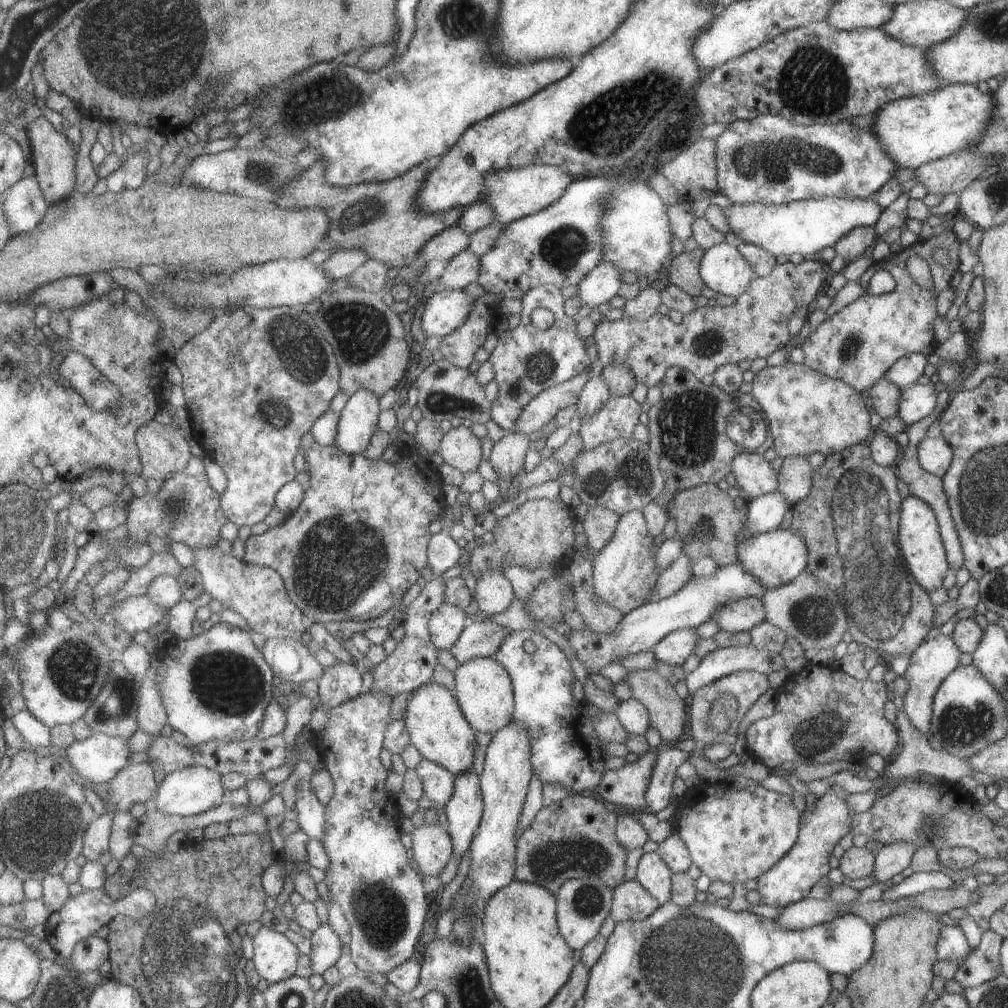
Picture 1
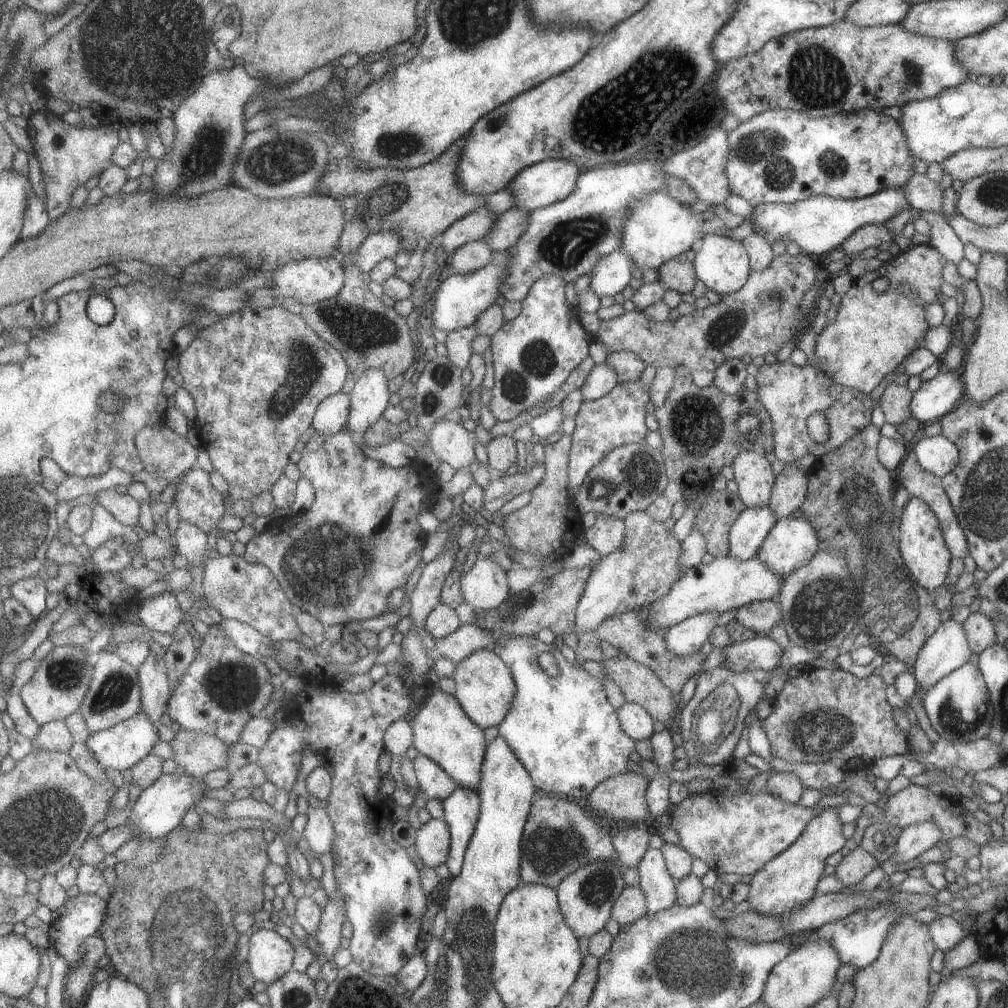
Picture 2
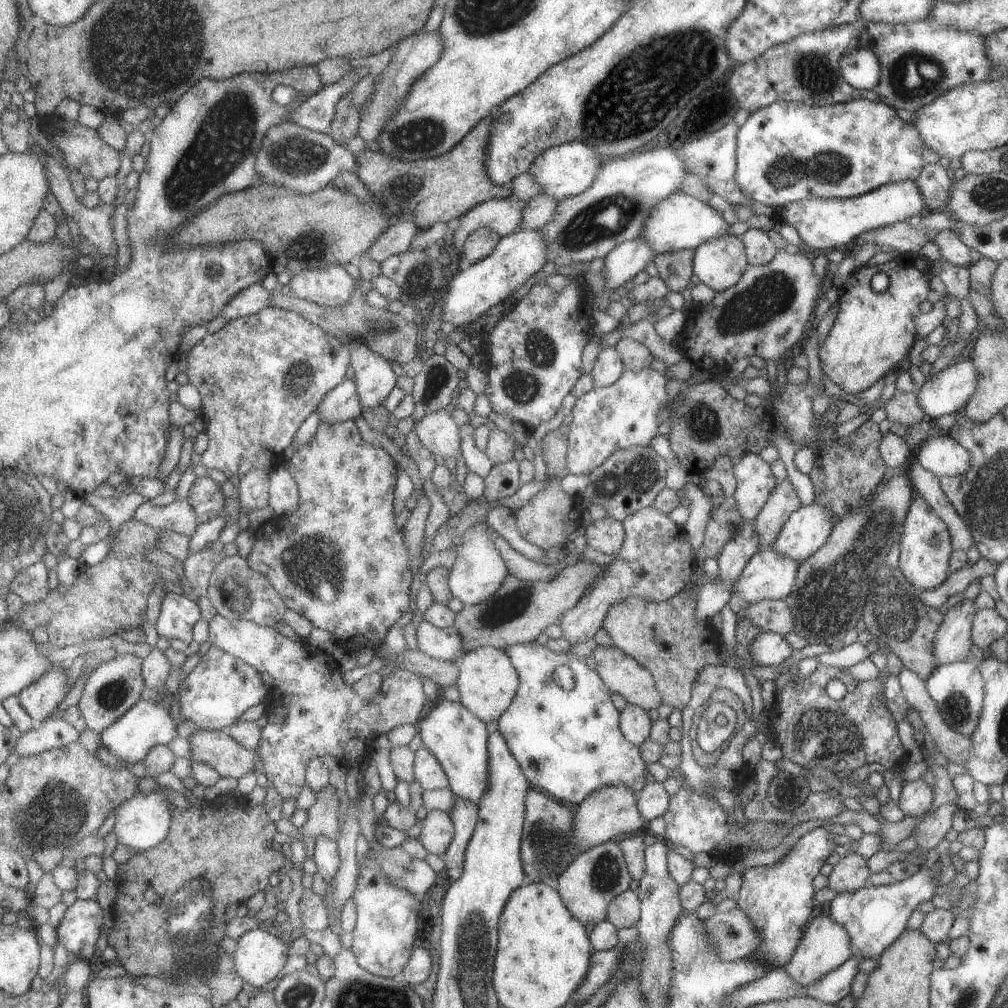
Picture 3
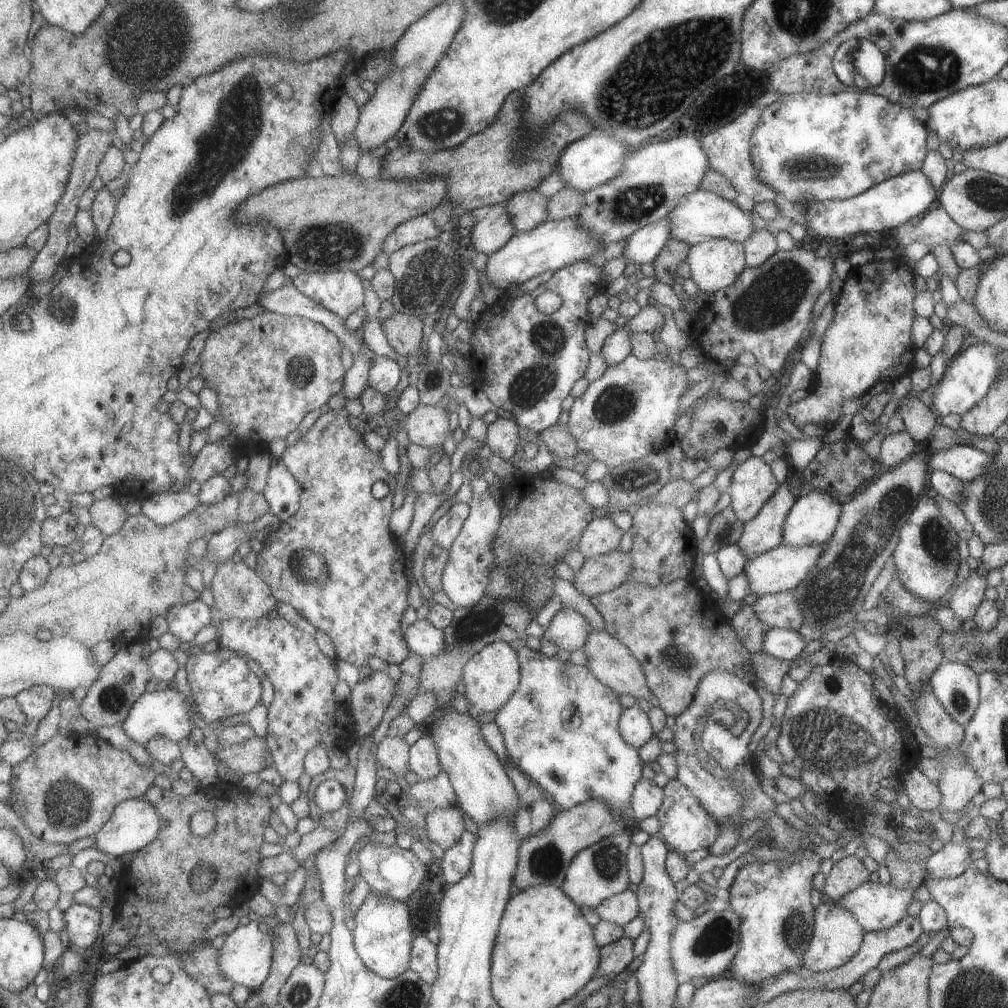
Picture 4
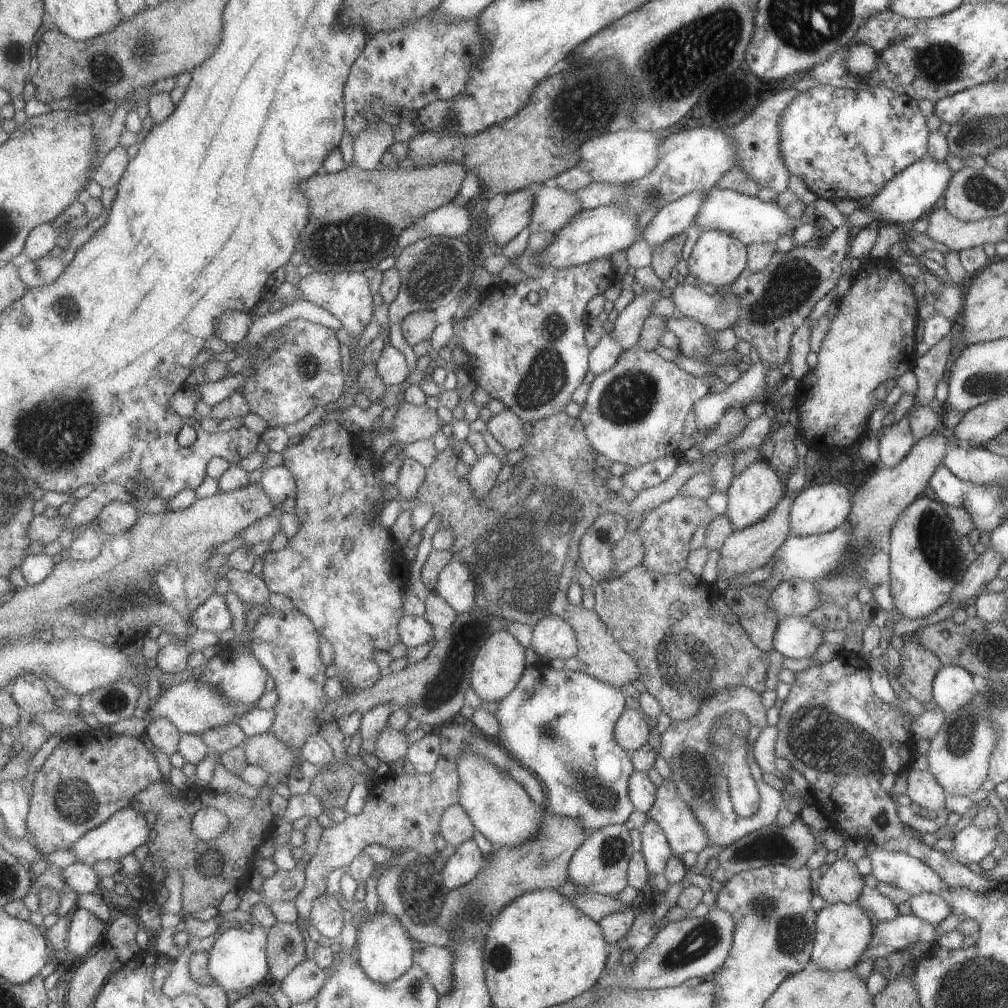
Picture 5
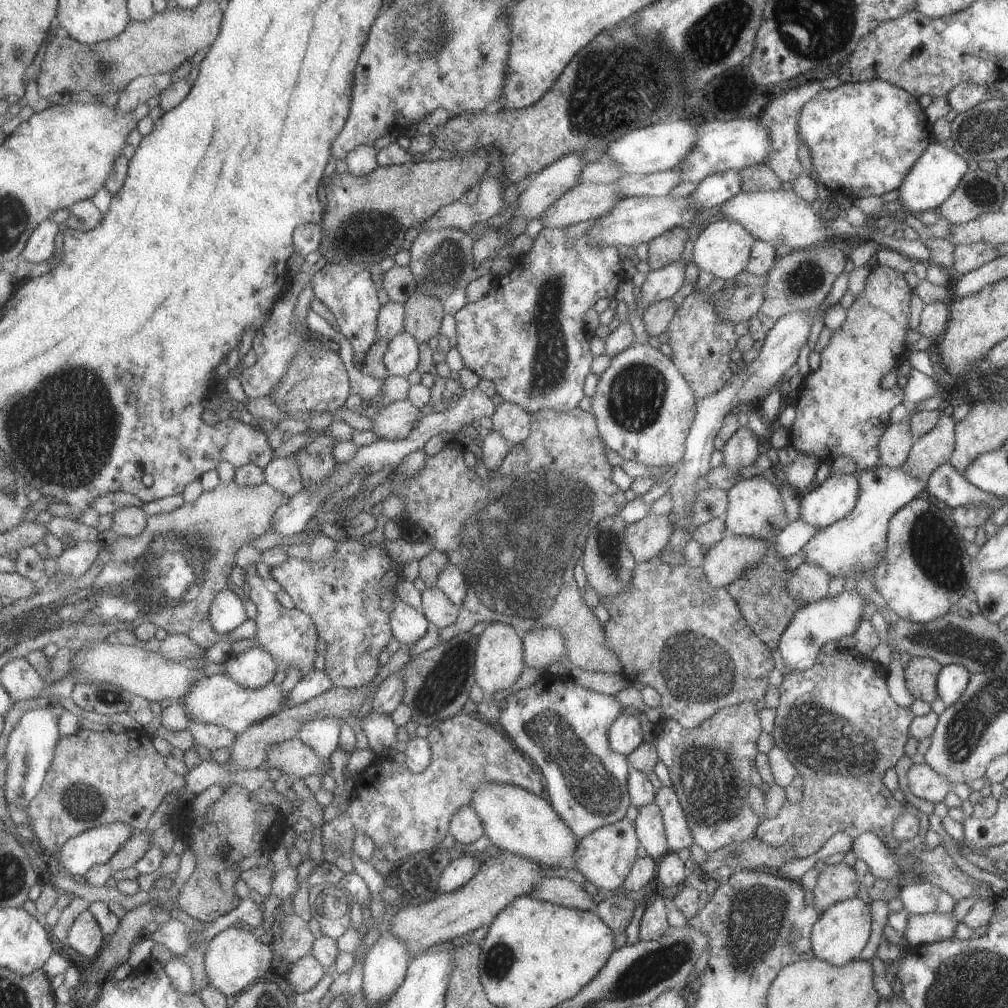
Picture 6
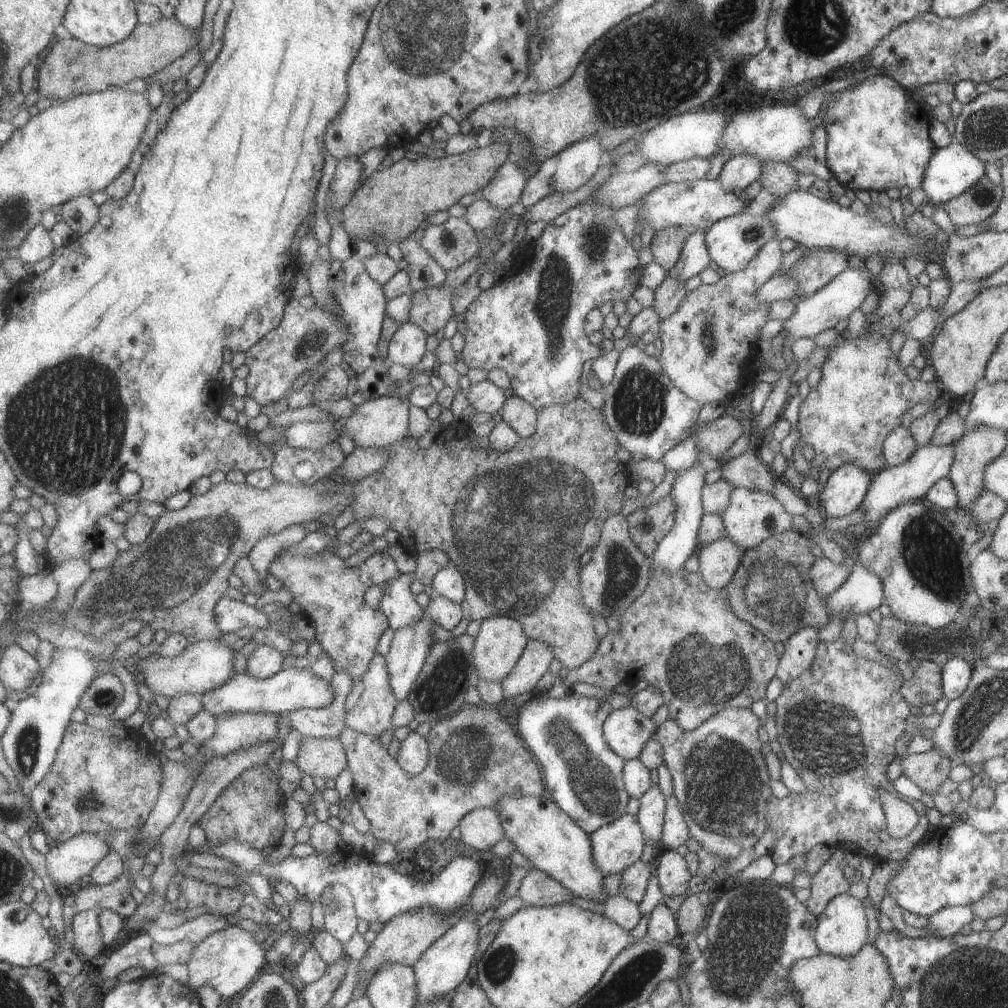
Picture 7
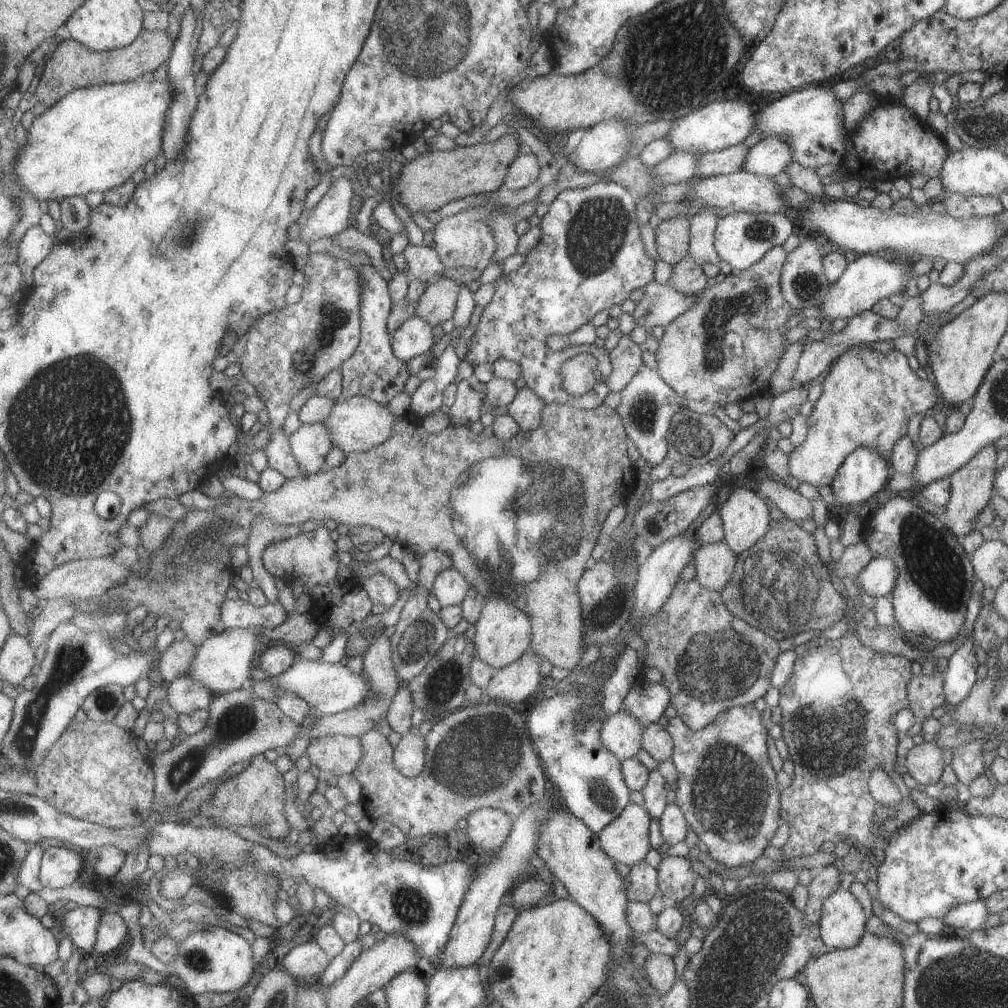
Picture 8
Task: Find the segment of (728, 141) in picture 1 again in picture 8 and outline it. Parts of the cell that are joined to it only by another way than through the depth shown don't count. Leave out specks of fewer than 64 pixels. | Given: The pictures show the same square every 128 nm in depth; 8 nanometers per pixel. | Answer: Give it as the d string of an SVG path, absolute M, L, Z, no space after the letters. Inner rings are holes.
M880 98L875 108L860 118L859 124L847 132L842 138L842 166L851 178L864 179L870 182L881 180L893 181L899 177L907 178L911 173L919 173L929 178L937 177L942 168L942 162L947 158L949 150L939 134L934 133L924 119L916 117L899 100Z

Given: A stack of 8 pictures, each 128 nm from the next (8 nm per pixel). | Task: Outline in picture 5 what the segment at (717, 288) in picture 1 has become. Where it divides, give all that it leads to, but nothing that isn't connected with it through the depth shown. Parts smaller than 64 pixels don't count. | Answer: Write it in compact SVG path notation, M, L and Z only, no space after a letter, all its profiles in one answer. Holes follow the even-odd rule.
M721 230L701 232L686 261L697 282L719 289L731 285L747 267L747 245Z

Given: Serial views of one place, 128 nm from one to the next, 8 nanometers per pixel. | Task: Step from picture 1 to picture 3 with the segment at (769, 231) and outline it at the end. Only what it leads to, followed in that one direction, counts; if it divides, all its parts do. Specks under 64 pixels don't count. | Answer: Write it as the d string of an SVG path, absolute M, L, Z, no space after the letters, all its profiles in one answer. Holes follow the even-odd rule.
M901 180L879 186L877 189L861 194L857 197L845 199L837 198L809 198L791 202L779 208L772 208L769 212L773 219L795 228L801 241L820 252L842 249L850 241L854 241L859 234L869 230L889 226L899 221L908 221L914 215L925 211L925 202L915 186L913 180Z

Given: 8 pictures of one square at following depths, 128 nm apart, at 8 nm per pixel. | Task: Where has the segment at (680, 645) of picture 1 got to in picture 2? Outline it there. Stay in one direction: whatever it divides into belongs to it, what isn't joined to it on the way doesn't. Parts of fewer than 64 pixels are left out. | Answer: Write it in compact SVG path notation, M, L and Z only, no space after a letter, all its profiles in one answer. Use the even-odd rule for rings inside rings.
M709 610L699 612L687 618L682 625L674 625L666 629L665 646L677 656L697 652L697 648L703 646L713 628L716 627L719 615L719 612L709 612Z

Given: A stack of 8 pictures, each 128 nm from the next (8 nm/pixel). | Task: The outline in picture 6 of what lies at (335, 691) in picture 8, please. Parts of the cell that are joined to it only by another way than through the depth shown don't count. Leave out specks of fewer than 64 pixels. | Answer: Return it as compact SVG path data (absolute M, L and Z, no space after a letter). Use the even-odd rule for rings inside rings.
M217 674L199 680L197 686L193 686L181 701L187 702L187 711L190 712L192 721L199 720L205 724L223 726L239 734L246 732L252 725L287 709L287 700L292 692L281 691L280 685L269 682L263 688L246 688L230 675Z

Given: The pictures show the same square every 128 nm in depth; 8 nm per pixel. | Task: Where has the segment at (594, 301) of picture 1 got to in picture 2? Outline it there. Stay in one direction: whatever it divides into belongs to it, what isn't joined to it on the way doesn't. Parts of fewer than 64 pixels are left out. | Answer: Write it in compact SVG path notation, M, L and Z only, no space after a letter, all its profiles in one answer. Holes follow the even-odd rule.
M616 249L603 256L590 271L591 280L588 288L591 288L599 298L622 293L623 288L629 284L631 270L634 267L631 258L623 250Z

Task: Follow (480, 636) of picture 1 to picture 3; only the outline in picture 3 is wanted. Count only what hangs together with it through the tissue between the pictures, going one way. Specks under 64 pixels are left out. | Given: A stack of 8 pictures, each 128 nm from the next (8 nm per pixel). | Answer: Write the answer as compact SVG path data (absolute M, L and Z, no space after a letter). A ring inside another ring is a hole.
M423 620L416 633L418 649L435 659L457 662L465 655L461 634L456 627L439 629Z

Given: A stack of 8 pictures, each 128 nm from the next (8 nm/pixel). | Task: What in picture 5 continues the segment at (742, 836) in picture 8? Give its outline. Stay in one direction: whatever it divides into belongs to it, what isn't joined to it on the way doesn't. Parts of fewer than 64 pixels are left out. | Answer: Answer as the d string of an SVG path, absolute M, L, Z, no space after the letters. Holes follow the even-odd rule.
M729 686L727 690L719 690L717 694L711 694L707 700L703 700L699 710L691 718L683 722L671 720L664 732L659 734L660 749L656 754L661 756L671 768L670 780L675 784L681 800L691 808L691 814L703 828L707 847L712 848L713 852L715 848L728 846L754 830L776 823L777 814L782 810L780 792L768 788L762 782L761 768L753 757L753 744L761 730L768 726L765 712L759 694L743 686ZM730 712L743 714L748 722L749 744L746 744L745 748L747 780L755 784L759 798L756 812L749 814L748 817L739 817L734 812L729 801L725 776L721 772L721 766L713 758L714 747L711 744L711 738L713 738L715 725L724 721Z

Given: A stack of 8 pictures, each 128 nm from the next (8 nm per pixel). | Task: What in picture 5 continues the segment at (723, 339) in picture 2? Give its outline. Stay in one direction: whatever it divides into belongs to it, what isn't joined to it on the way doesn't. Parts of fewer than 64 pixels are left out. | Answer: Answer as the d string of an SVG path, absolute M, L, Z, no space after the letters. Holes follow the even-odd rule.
M841 226L816 248L795 245L785 253L775 251L763 270L753 273L746 267L727 288L739 298L739 314L730 329L737 340L745 340L752 347L758 361L785 371L793 332L804 324L816 302L835 290L841 262L850 248L849 234L849 228Z

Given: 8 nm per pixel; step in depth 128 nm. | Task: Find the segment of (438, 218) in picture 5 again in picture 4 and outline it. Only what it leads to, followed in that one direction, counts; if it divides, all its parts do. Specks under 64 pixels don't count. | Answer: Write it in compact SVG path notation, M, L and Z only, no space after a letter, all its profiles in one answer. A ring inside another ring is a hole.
M430 214L418 216L417 218L404 222L390 237L387 237L383 251L388 255L392 255L404 246L427 239L436 239L443 230L448 228L449 226L447 225L442 228L436 226Z

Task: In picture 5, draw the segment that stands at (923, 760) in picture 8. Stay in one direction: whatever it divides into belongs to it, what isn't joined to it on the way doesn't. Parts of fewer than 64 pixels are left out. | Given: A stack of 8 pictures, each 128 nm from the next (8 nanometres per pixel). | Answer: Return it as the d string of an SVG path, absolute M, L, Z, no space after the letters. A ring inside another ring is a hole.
M910 771L906 780L906 795L912 803L936 813L945 808L946 793L928 771Z

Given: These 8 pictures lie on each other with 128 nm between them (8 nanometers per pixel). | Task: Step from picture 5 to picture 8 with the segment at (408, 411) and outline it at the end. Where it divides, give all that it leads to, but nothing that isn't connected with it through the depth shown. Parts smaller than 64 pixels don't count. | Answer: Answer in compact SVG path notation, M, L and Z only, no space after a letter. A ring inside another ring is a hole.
M353 397L340 399L324 423L332 430L334 446L349 454L362 453L387 442L394 435L395 421L396 416L391 412L389 405L381 404L369 397Z

